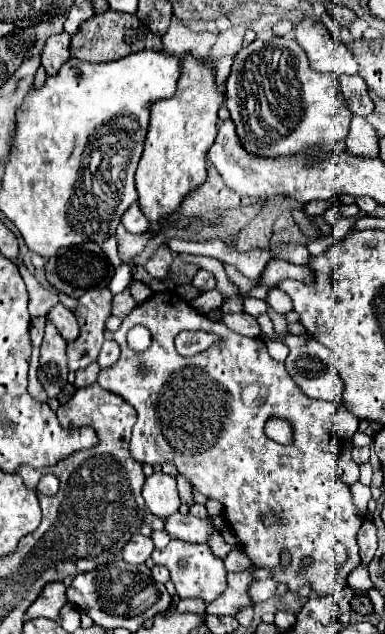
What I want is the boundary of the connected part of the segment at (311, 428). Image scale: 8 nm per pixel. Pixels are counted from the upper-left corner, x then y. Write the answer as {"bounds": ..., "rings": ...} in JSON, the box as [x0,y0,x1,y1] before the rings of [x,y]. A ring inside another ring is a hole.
{"bounds":[99,292,361,594],"rings":[[[175,292],[153,294],[143,304],[123,320],[121,328],[113,334],[121,346],[121,358],[115,366],[99,372],[99,384],[125,398],[137,410],[137,424],[133,426],[133,438],[129,444],[131,456],[143,464],[163,464],[171,462],[177,466],[193,488],[197,488],[207,498],[219,500],[223,504],[223,514],[231,530],[241,538],[245,554],[257,568],[271,568],[277,582],[285,582],[289,590],[297,592],[303,584],[311,584],[313,592],[337,594],[347,586],[349,572],[361,562],[357,532],[361,528],[361,516],[351,500],[349,486],[341,480],[337,468],[337,446],[333,442],[333,418],[337,406],[333,402],[315,400],[303,394],[303,390],[287,374],[285,364],[275,362],[265,348],[261,338],[249,338],[235,334],[223,322],[213,322],[199,314]],[[133,326],[145,326],[151,332],[151,346],[145,352],[135,352],[127,344],[127,332]],[[181,330],[203,330],[219,334],[225,342],[203,350],[191,358],[181,356],[175,350],[175,336]],[[271,418],[285,418],[293,424],[295,440],[289,446],[269,440],[263,432],[265,422]],[[275,512],[281,516],[281,524],[263,526],[261,514]],[[287,552],[291,564],[281,568],[279,554]],[[305,560],[311,560],[303,566]]]}

